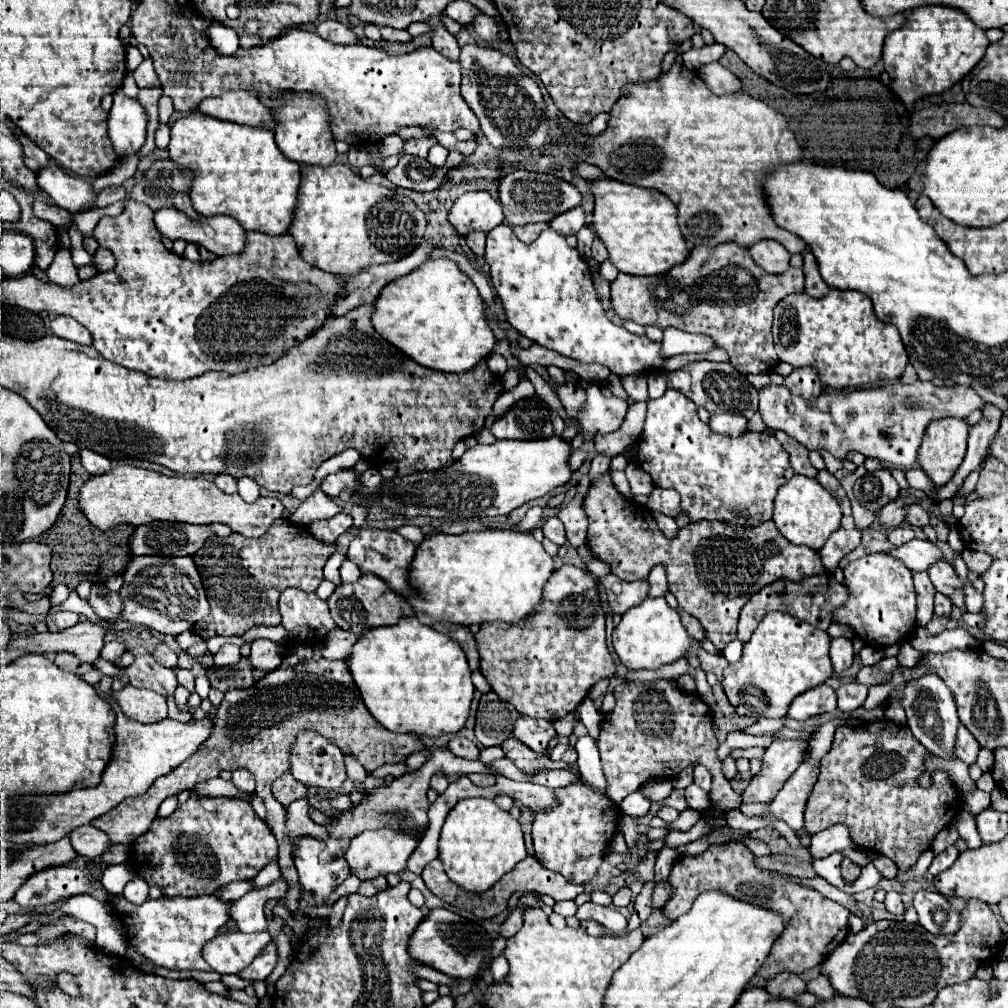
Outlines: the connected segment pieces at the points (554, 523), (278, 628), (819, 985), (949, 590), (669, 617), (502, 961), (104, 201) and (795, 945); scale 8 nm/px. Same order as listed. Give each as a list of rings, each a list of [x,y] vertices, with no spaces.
[[[552,517],[552,519],[548,519],[548,521],[544,523],[542,531],[544,531],[544,537],[546,537],[546,539],[550,539],[552,543],[556,543],[558,547],[562,547],[562,545],[566,543],[564,525],[558,521],[558,517]]]
[[[276,625],[275,627],[254,627],[242,636],[246,643],[240,648],[241,656],[249,657],[251,643],[258,638],[267,638],[271,641],[282,643],[286,637],[288,637],[288,631],[284,629],[284,625]]]
[[[818,975],[816,979],[808,981],[806,991],[812,993],[812,995],[816,995],[816,997],[820,997],[820,999],[832,999],[836,995],[836,991],[832,989],[832,985],[828,983],[828,977],[824,977],[824,975]]]
[[[934,563],[934,565],[928,569],[928,575],[930,575],[932,585],[936,587],[938,593],[946,595],[960,611],[966,611],[964,595],[962,595],[964,581],[954,573],[954,569],[952,569],[950,563]]]
[[[648,597],[646,601],[628,609],[622,615],[622,621],[616,625],[612,633],[612,645],[618,659],[628,669],[656,669],[660,665],[676,661],[678,657],[684,657],[686,651],[692,647],[692,639],[682,627],[680,613],[676,609],[670,609],[662,597]]]
[[[504,956],[493,958],[490,964],[490,970],[494,981],[501,981],[508,974],[509,965]]]
[[[108,187],[108,189],[104,189],[104,191],[100,191],[100,195],[98,195],[98,209],[102,209],[102,207],[108,207],[108,205],[112,205],[112,203],[116,203],[116,201],[120,201],[120,199],[124,199],[126,197],[126,191],[124,191],[124,187]]]
[[[728,841],[728,843],[714,843],[700,855],[680,855],[670,871],[670,885],[672,885],[672,897],[662,907],[662,913],[674,921],[680,915],[684,915],[694,899],[702,891],[722,891],[734,899],[770,909],[778,913],[784,919],[784,931],[776,939],[776,943],[770,949],[768,959],[756,973],[762,979],[772,979],[778,973],[790,971],[790,973],[804,973],[816,965],[820,965],[848,935],[848,911],[838,905],[836,901],[830,901],[822,897],[816,889],[804,887],[790,877],[782,877],[780,873],[758,869],[754,863],[754,855],[746,847],[744,841]]]

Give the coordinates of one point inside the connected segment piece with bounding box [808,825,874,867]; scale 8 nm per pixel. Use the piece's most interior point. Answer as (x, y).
(836, 838)

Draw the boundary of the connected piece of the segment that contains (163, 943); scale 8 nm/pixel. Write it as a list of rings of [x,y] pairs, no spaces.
[[[110,895],[110,903],[122,917],[120,921],[126,927],[128,941],[136,947],[136,951],[146,959],[150,959],[154,965],[168,969],[210,971],[208,963],[202,959],[202,947],[230,919],[230,903],[224,903],[216,895],[204,895],[192,899],[160,897],[160,899],[148,899],[140,907],[128,903],[122,895],[118,897]]]

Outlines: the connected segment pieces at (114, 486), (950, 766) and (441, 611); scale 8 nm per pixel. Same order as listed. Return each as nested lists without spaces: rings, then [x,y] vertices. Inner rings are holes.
[[[122,465],[100,477],[90,477],[82,485],[80,509],[100,531],[110,531],[112,527],[124,523],[140,527],[152,521],[178,521],[194,525],[224,523],[234,533],[244,537],[260,537],[276,519],[282,517],[284,505],[276,497],[260,497],[256,503],[246,503],[240,495],[226,495],[206,479],[166,477],[140,467]]]
[[[928,757],[924,761],[926,773],[931,774],[932,771],[946,771],[950,776],[954,785],[958,790],[963,793],[970,793],[977,789],[976,782],[972,781],[969,774],[969,766],[958,758],[955,759],[942,759],[938,757]]]
[[[500,529],[462,535],[436,533],[428,535],[416,549],[408,569],[408,581],[416,587],[418,595],[408,597],[408,601],[424,625],[448,621],[468,627],[498,619],[516,623],[540,605],[542,587],[552,571],[554,559],[530,533]]]

